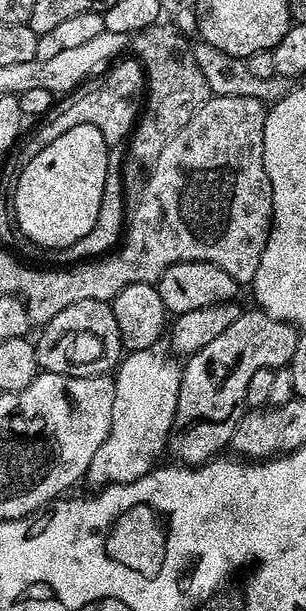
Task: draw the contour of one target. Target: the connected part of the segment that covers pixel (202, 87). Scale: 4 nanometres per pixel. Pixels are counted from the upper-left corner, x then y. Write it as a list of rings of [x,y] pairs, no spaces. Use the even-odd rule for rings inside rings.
[[[158,22],[136,33],[131,40],[131,52],[145,69],[147,91],[143,97],[143,111],[133,125],[133,131],[124,149],[125,161],[121,164],[120,191],[126,201],[135,202],[147,186],[147,178],[163,154],[163,146],[191,122],[193,115],[209,101],[211,95],[207,80],[193,60],[190,41],[181,37],[173,24]]]

